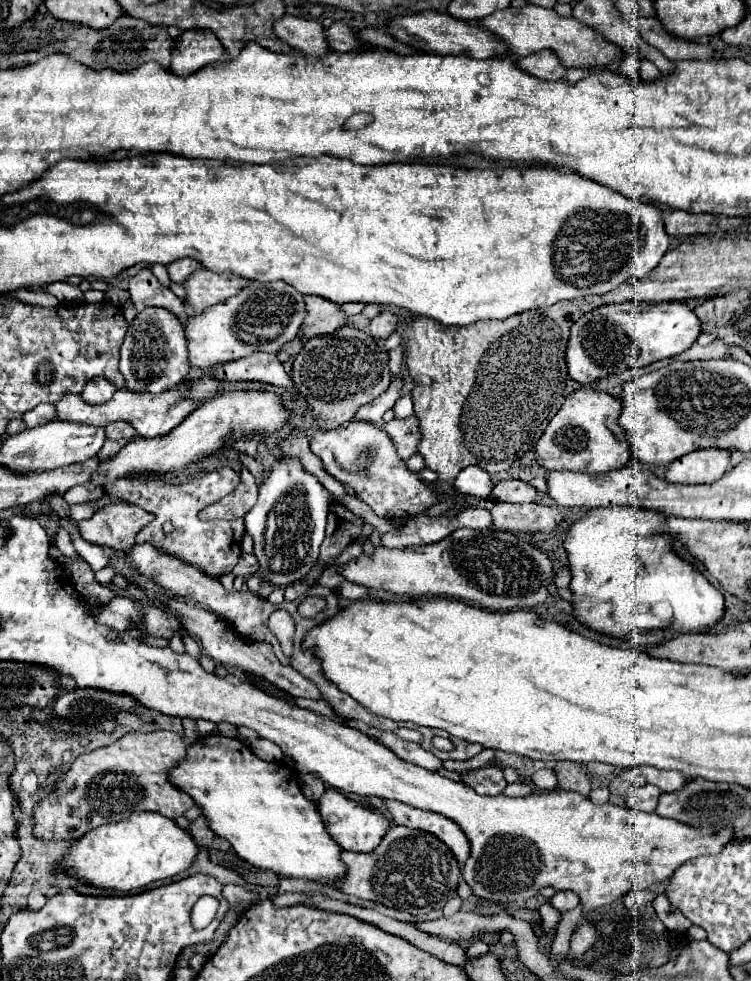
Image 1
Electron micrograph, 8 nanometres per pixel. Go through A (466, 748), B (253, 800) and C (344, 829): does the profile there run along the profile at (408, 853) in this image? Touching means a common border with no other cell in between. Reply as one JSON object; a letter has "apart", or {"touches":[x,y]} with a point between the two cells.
{"A":"apart","B":{"touches":[347,869]},"C":{"touches":[372,849]}}

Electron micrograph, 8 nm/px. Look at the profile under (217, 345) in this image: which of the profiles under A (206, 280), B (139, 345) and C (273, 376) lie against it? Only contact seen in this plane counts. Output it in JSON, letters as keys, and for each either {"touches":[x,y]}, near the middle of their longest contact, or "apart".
{"A":{"touches":[222,301]},"B":{"touches":[187,349]},"C":{"touches":[242,357]}}

